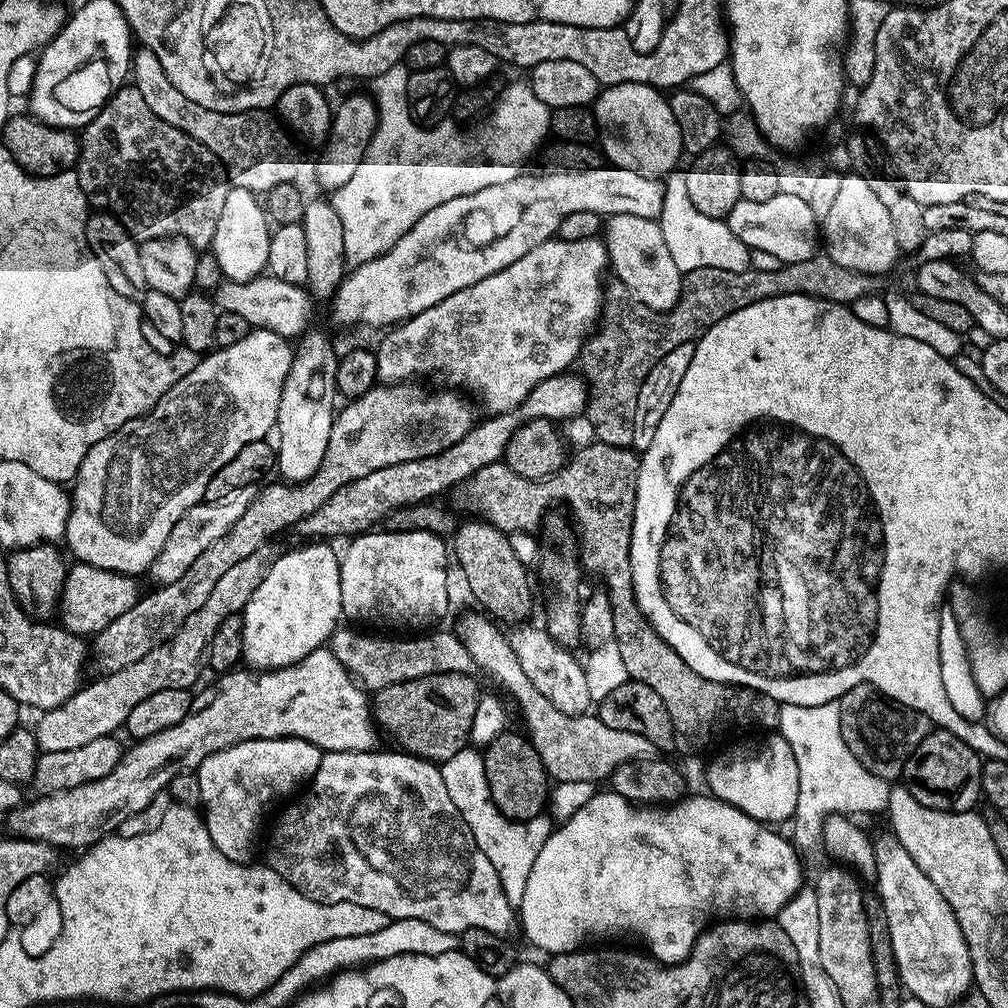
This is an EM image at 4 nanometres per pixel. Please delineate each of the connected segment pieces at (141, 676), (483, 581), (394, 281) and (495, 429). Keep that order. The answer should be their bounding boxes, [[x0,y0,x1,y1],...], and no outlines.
[[34,555,265,752],[450,518,532,625],[330,166,616,330],[292,374,590,540]]

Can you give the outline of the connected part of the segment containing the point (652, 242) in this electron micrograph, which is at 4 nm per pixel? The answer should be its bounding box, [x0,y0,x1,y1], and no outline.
[602,214,682,312]

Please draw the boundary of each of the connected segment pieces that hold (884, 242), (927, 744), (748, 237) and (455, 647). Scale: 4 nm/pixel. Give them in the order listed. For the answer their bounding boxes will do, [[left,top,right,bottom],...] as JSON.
[[822,174,901,277],[902,730,982,812],[726,192,818,265],[330,626,474,690]]

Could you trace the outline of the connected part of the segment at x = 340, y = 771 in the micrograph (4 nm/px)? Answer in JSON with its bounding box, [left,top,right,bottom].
[267,750,514,937]

